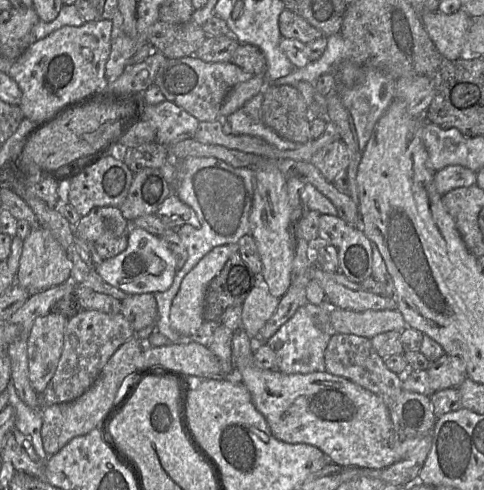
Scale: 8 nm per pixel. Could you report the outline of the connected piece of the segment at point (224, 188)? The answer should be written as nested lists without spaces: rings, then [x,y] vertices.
[[[187,157],[183,161],[184,177],[174,193],[192,209],[189,220],[177,231],[178,236],[187,250],[188,257],[182,269],[176,272],[169,289],[153,294],[157,302],[158,313],[155,328],[168,338],[169,343],[191,342],[190,337],[181,336],[171,327],[169,319],[171,303],[179,291],[183,278],[213,248],[222,245],[237,244],[241,237],[250,235],[249,214],[252,207],[254,191],[254,172],[249,167],[235,168],[214,157]]]

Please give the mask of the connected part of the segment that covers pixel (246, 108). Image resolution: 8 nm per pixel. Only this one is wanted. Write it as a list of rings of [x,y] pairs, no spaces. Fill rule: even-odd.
[[[261,91],[224,119],[231,126],[231,134],[258,137],[279,150],[296,149],[301,144],[282,139],[263,124],[261,119],[262,101],[263,92]]]

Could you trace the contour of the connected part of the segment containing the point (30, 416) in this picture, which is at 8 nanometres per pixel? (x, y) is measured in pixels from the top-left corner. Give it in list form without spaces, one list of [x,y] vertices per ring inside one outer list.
[[[11,379],[7,386],[7,392],[9,394],[9,405],[15,410],[15,427],[30,438],[35,452],[46,463],[49,460],[49,455],[46,453],[42,441],[43,418],[41,410],[34,410],[21,401]]]

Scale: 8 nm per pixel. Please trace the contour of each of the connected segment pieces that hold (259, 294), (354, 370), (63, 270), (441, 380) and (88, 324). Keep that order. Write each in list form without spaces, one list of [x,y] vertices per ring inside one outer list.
[[[257,280],[257,285],[252,288],[242,304],[242,328],[250,339],[256,338],[274,314],[280,299],[272,296],[263,281]]]
[[[334,334],[325,352],[324,370],[376,394],[388,408],[394,405],[403,390],[403,376],[393,373],[386,367],[384,359],[374,350],[370,339],[365,337],[353,334]]]
[[[32,229],[23,240],[16,283],[30,296],[71,281],[72,263],[57,240],[45,229]]]
[[[446,354],[431,362],[426,371],[434,391],[456,388],[468,377],[464,362]]]
[[[81,310],[68,319],[64,329],[63,349],[55,374],[41,395],[43,405],[68,403],[79,398],[93,384],[114,352],[132,336],[132,327],[120,313]]]

